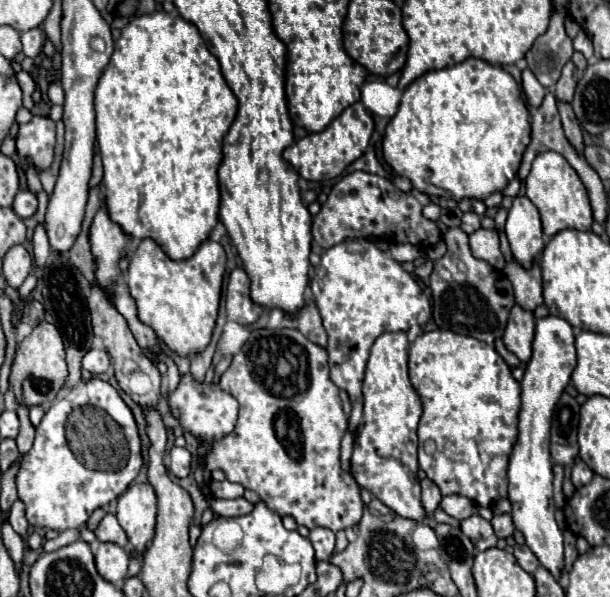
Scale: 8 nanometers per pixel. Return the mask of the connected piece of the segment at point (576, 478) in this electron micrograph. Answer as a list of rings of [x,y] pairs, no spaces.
[[[576,460],[576,462],[574,462],[574,468],[572,468],[572,482],[574,482],[576,488],[588,484],[588,482],[592,480],[592,476],[594,476],[594,472],[592,472],[582,460]]]

